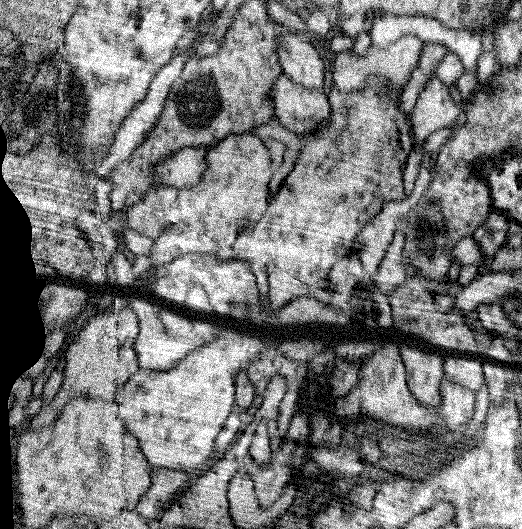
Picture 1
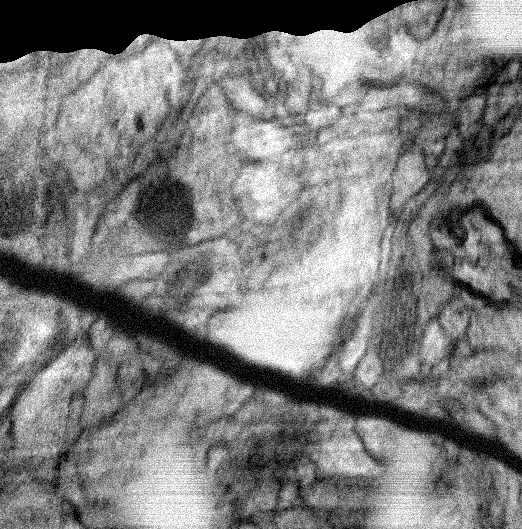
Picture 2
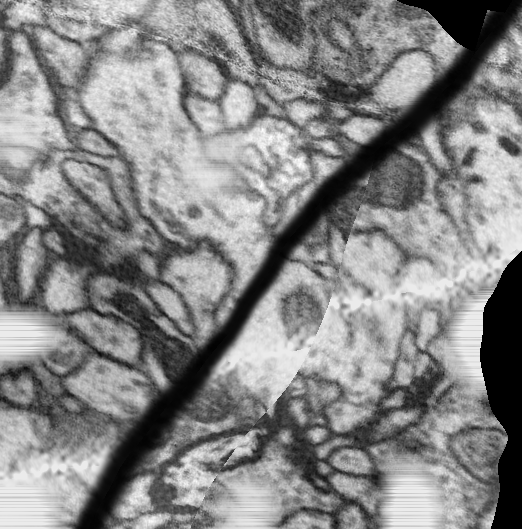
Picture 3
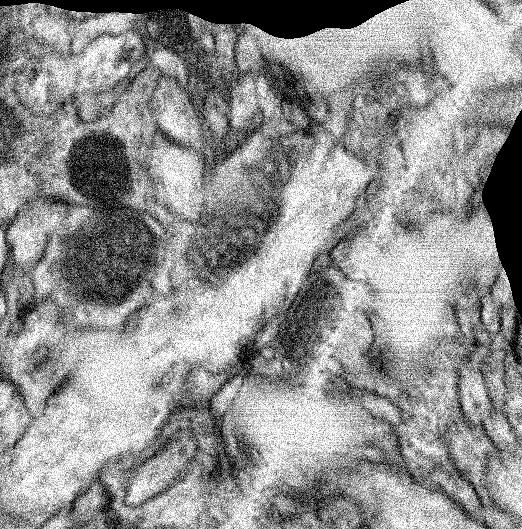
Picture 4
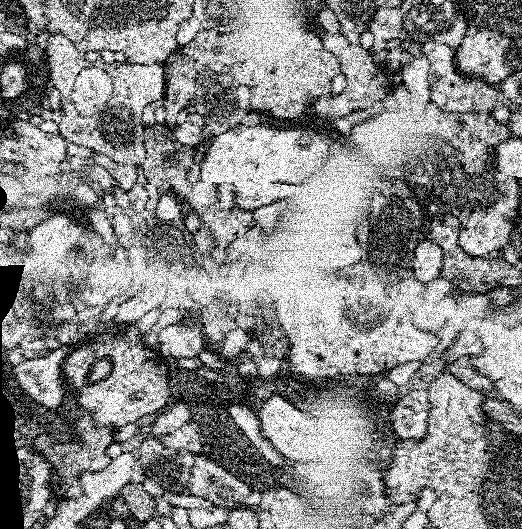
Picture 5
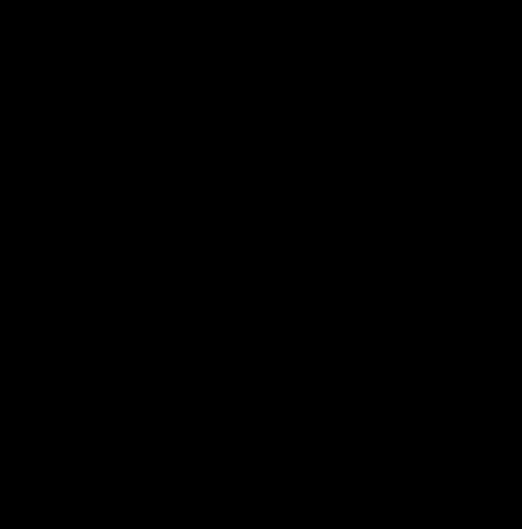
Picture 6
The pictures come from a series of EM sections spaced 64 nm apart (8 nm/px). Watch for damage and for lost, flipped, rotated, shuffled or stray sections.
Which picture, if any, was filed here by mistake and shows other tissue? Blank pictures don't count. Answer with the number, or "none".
5

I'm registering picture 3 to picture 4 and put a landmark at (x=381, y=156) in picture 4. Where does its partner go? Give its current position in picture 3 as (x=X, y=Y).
(x=347, y=452)

